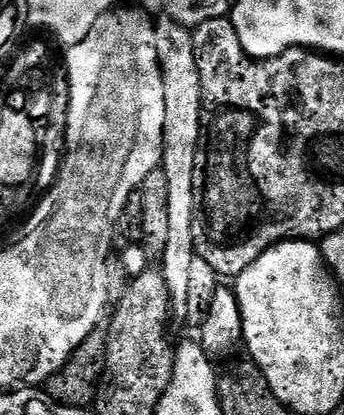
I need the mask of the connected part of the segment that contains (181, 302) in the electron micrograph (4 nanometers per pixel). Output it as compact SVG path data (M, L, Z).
M171 18L155 21L156 49L166 90L166 122L164 123L164 159L162 167L170 193L170 230L166 233L166 246L162 257L162 271L166 290L172 303L171 315L177 321L186 318L190 266L194 262L194 158L200 141L200 75L194 58L192 32Z

